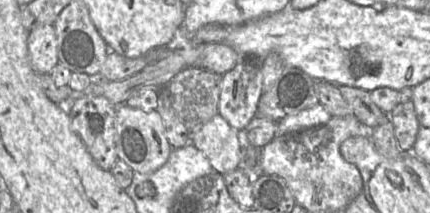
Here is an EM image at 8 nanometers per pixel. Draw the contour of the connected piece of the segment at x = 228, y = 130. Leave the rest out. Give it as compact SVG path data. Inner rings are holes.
M220 114L191 133L192 143L209 159L214 171L224 174L238 168L241 133Z

